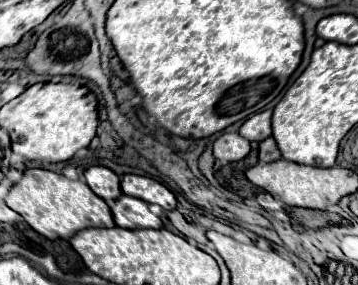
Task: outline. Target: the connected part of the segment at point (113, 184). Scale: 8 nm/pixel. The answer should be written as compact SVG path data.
M95 165L95 167L89 167L85 171L85 181L87 185L101 197L105 199L107 203L115 201L121 197L121 185L119 185L119 177L107 169L107 167L101 167L101 165Z

